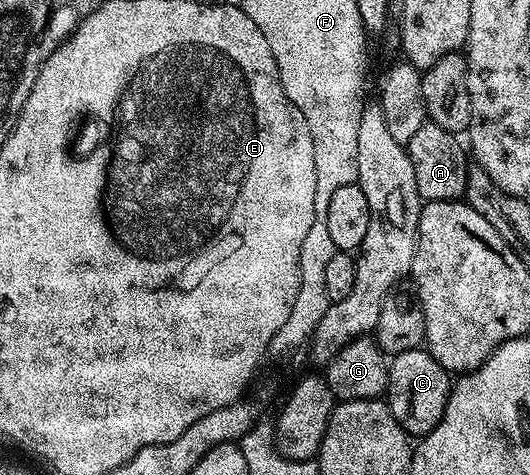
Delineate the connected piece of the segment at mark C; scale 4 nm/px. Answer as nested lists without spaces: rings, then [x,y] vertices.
[[[415,347],[391,356],[386,402],[398,425],[402,425],[408,436],[423,437],[430,434],[442,421],[442,413],[446,409],[453,386],[449,371],[426,349]]]

